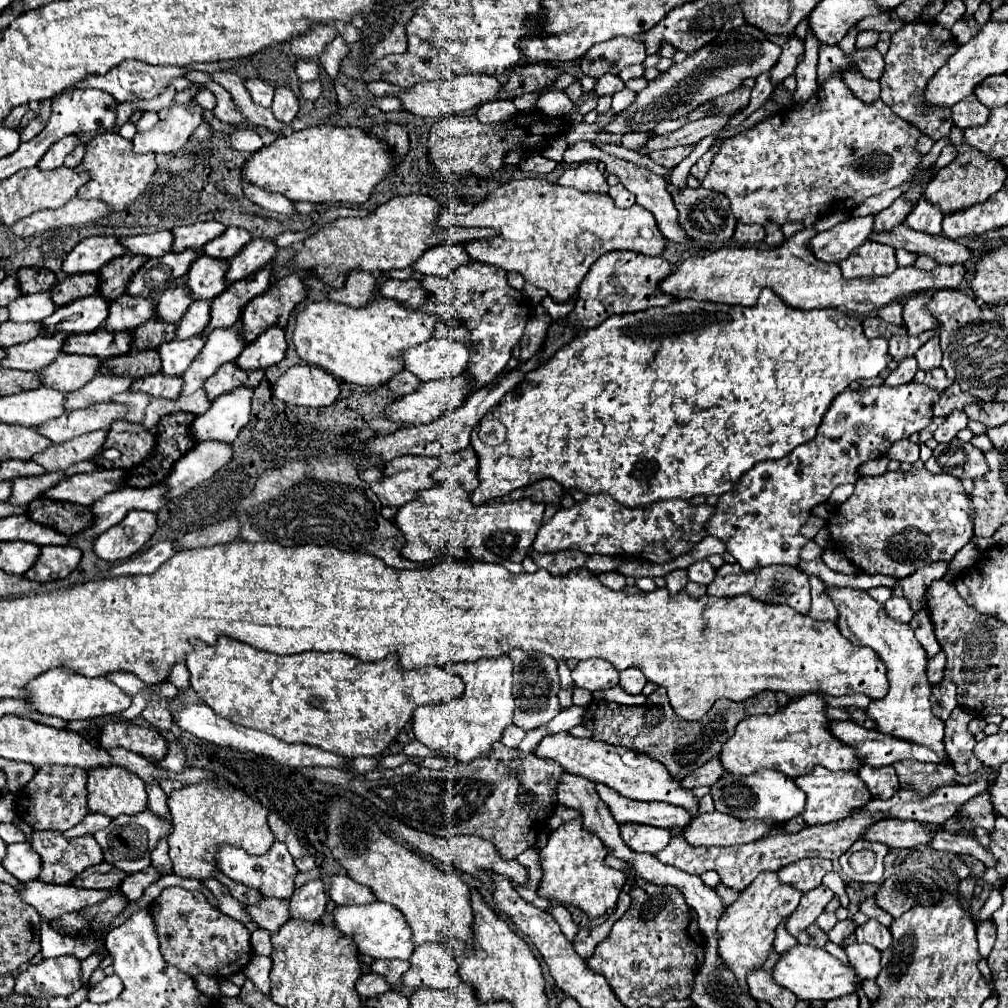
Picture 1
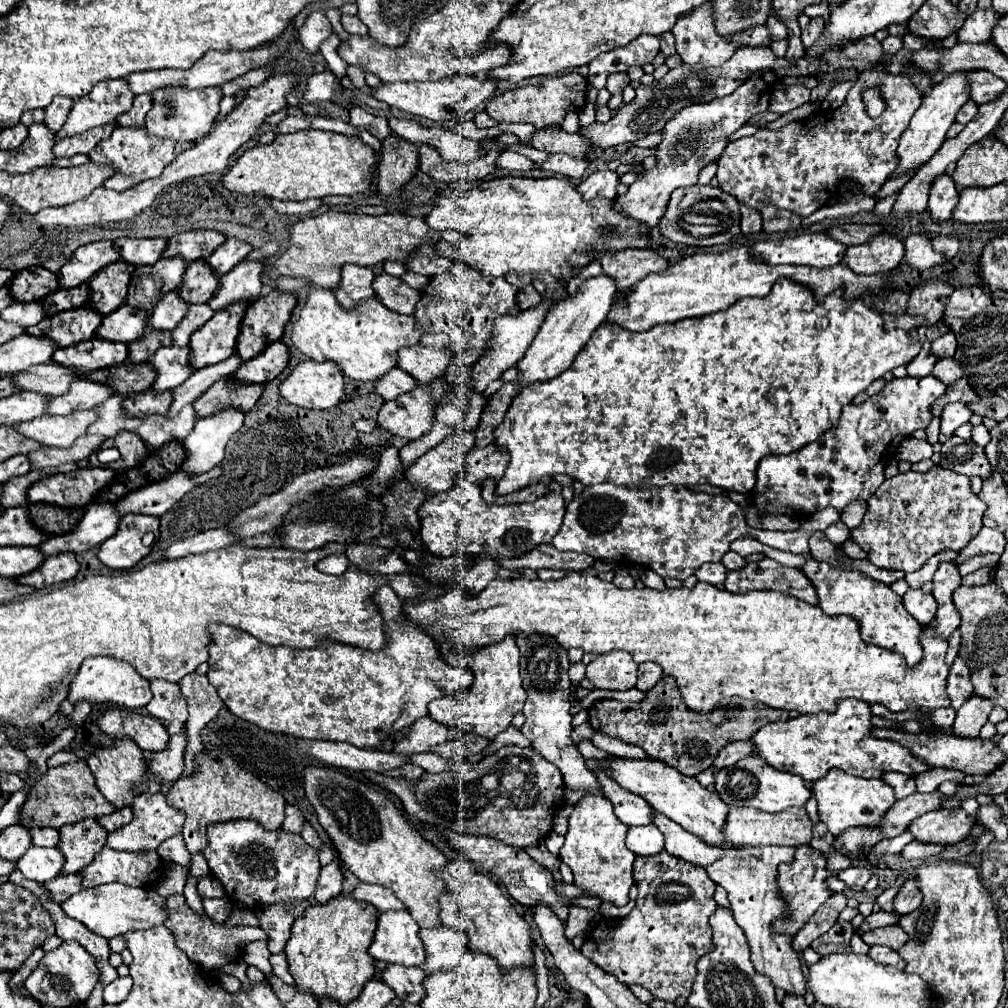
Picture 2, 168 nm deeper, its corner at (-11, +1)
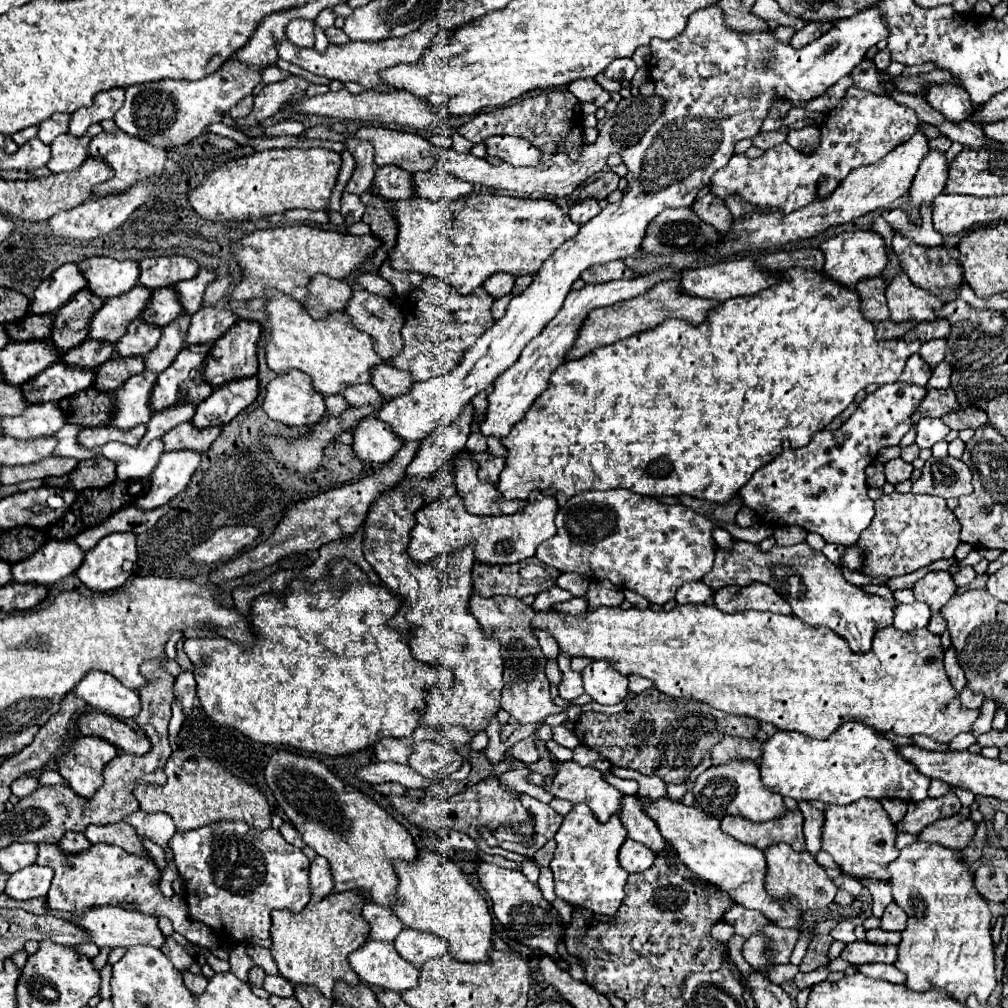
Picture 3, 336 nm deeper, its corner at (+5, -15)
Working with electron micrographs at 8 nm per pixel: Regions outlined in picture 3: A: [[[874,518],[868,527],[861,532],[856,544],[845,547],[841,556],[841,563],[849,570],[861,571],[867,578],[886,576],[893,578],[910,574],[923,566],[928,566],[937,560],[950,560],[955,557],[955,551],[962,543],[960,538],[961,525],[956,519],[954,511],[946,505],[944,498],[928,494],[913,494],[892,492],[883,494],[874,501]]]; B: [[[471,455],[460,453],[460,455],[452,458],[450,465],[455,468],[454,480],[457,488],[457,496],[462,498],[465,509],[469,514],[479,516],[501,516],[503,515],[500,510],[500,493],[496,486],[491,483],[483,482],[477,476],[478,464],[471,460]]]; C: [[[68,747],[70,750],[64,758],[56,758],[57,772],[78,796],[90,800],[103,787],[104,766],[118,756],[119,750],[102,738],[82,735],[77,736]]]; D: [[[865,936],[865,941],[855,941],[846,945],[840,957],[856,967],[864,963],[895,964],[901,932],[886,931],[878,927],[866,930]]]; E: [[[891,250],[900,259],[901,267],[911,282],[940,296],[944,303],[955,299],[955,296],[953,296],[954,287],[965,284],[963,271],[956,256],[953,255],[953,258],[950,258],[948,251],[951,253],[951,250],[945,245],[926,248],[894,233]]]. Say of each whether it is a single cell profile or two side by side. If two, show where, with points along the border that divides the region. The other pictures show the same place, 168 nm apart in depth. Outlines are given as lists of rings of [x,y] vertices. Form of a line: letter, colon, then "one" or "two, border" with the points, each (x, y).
A: two, border (855, 545), (860, 549), (862, 555), (861, 570)
B: one
C: one
D: two, border (865, 941), (881, 944), (896, 945)
E: one

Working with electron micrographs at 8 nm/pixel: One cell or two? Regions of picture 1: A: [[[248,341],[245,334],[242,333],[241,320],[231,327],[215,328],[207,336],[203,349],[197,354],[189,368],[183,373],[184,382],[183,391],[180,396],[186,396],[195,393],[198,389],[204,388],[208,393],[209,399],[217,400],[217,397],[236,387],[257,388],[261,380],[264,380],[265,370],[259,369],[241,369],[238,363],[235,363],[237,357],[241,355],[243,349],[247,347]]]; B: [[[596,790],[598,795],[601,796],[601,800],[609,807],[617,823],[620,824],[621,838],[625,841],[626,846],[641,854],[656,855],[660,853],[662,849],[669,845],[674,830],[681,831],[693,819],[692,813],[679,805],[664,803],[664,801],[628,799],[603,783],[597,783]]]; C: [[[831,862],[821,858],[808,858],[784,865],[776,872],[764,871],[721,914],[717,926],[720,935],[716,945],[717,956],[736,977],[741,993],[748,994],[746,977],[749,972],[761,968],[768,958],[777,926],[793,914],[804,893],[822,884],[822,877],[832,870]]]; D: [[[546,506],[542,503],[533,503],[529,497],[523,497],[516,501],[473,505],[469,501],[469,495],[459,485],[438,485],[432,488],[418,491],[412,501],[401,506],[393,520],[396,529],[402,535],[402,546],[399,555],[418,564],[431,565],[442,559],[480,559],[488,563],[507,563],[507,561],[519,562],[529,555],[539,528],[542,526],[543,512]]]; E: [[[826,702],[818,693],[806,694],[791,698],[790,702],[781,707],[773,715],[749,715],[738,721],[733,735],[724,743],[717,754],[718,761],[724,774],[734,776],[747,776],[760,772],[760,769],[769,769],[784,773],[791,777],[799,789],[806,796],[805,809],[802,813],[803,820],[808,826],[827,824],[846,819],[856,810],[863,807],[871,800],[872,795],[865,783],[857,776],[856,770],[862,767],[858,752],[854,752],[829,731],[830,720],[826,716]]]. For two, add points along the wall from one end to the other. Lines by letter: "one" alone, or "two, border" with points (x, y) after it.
A: two, border (234, 362), (225, 362), (203, 384), (204, 387)
B: two, border (620, 825), (625, 822), (639, 822), (673, 830)
C: two, border (776, 872), (777, 878), (781, 882), (790, 884), (803, 894)
D: one
E: two, border (855, 770), (830, 770), (825, 766), (816, 765), (810, 771), (793, 778)

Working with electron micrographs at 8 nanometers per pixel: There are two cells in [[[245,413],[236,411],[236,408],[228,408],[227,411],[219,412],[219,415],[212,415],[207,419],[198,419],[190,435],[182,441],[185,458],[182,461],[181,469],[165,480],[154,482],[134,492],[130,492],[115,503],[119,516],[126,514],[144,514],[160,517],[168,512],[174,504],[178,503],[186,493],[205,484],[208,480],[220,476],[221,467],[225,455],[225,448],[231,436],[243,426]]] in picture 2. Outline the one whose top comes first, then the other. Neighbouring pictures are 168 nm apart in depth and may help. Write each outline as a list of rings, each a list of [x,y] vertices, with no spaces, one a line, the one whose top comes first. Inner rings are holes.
[[[228,408],[207,419],[198,419],[190,435],[182,441],[185,458],[181,469],[188,476],[203,474],[220,465],[231,436],[243,426],[245,413]]]
[[[218,465],[208,472],[190,477],[178,469],[165,480],[154,482],[134,492],[130,492],[115,503],[119,516],[126,514],[144,514],[160,517],[178,503],[186,493],[205,484],[208,480],[220,476],[221,467]]]

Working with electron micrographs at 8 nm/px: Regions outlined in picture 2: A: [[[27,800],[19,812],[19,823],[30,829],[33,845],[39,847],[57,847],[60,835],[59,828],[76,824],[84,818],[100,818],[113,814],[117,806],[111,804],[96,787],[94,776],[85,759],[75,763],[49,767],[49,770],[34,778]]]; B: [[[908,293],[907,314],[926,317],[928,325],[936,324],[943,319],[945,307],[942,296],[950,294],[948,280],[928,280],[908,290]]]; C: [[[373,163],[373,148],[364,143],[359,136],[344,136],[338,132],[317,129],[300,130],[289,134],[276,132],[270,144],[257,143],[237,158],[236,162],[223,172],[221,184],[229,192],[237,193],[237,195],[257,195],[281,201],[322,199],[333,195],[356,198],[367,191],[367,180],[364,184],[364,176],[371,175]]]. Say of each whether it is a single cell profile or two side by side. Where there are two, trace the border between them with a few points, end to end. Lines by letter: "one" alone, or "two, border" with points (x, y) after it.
A: two, border (29, 828), (48, 826), (58, 829)
B: one
C: one

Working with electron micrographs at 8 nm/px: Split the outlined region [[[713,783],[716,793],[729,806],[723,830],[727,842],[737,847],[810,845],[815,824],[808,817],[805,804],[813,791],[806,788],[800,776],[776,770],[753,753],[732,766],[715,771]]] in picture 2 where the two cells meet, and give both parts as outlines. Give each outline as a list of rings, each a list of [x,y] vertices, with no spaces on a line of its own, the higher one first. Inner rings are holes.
[[[755,753],[745,756],[732,766],[715,771],[713,783],[716,793],[729,807],[749,806],[771,813],[781,812],[791,806],[805,806],[813,793],[806,788],[805,780],[801,780],[800,776],[772,768]]]
[[[731,806],[729,807],[729,814],[723,831],[726,841],[737,845],[737,847],[769,845],[797,847],[806,844],[810,845],[814,825],[811,818],[808,817],[805,806],[791,806],[781,810],[781,812],[773,813],[749,806]]]

